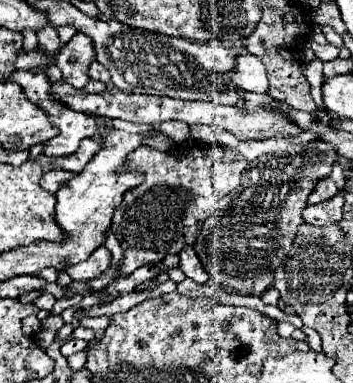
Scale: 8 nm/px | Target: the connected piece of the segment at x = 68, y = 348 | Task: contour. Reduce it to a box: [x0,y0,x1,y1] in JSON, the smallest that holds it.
[60,339,86,357]

